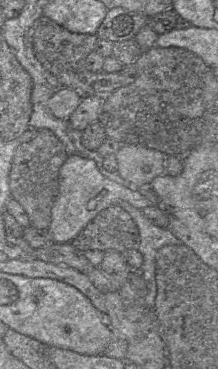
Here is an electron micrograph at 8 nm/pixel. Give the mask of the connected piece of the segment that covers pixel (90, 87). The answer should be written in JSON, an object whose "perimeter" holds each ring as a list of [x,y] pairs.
{"perimeter":[[[41,16],[34,24],[32,45],[36,59],[56,77],[60,87],[71,88],[77,91],[81,97],[89,95],[107,96],[123,87],[123,77],[120,72],[94,73],[85,68],[85,59],[95,50],[97,40],[96,34],[72,33],[51,19]]]}

